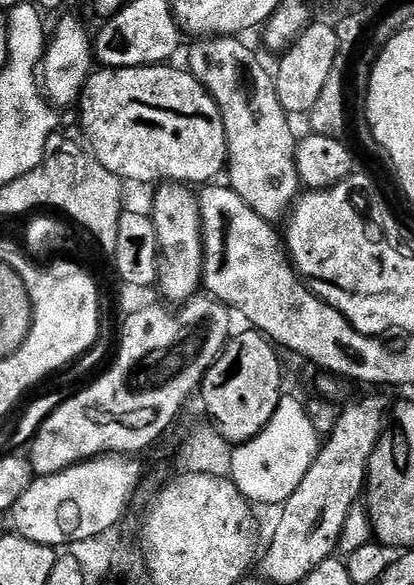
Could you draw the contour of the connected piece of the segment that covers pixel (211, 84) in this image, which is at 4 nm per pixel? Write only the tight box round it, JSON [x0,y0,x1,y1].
[188,35,300,222]

